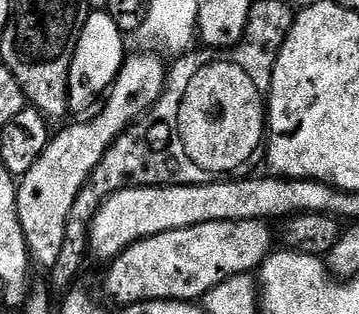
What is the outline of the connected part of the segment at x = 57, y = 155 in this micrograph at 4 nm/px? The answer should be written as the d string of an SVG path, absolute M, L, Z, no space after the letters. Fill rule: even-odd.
M134 55L125 58L124 66L116 78L113 89L105 98L106 105L101 109L100 116L93 123L69 122L61 135L53 134L49 138L46 149L34 165L22 176L18 183L16 204L18 205L18 217L24 230L24 236L29 248L45 263L48 269L55 267L59 255L62 254L62 241L66 241L66 221L70 217L70 209L74 209L74 201L78 201L78 193L88 184L88 178L94 173L94 169L102 161L102 157L112 147L112 143L127 131L128 128L147 114L148 110L157 103L164 91L167 82L167 66L156 55Z

